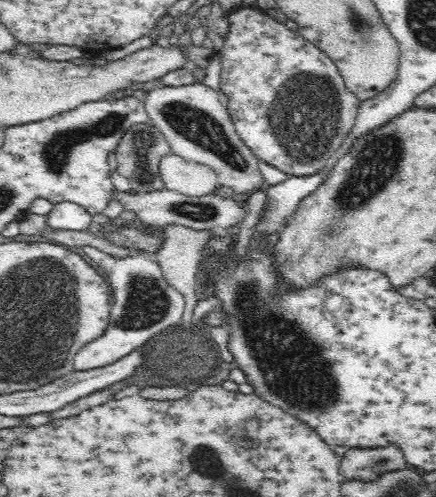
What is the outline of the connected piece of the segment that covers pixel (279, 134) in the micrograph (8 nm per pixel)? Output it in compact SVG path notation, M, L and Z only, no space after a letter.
M240 2L238 8L224 16L228 30L222 36L222 48L216 50L214 60L222 72L218 74L218 90L220 94L222 92L226 112L231 116L229 121L238 138L256 158L288 175L305 175L320 167L330 169L340 157L338 145L354 122L360 98L344 87L342 77L326 53L302 38L291 24L284 26L268 14L270 12Z

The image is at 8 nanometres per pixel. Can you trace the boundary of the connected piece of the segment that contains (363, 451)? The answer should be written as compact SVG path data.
M384 444L384 446L376 446L376 448L346 448L344 456L340 457L340 472L344 476L348 474L358 474L364 476L364 480L376 480L375 476L380 471L388 469L406 468L408 466L406 458L403 456L402 450L396 444Z

